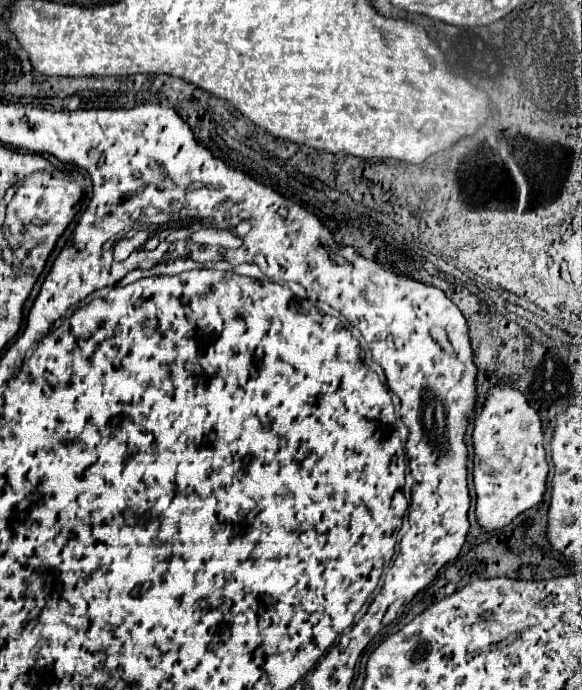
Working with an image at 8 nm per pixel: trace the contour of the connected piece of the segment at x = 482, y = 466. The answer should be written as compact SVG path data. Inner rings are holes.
M508 384L488 390L488 398L474 418L474 488L476 488L476 520L484 532L502 530L520 512L536 506L546 490L546 452L542 446L542 426L536 410L526 402L524 394Z

